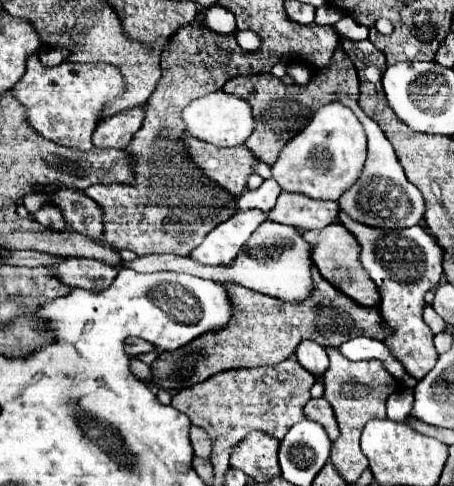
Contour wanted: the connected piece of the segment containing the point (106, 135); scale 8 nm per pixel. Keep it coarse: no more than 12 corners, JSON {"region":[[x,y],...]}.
{"region":[[144,109],[98,123],[94,147],[128,147]]}

